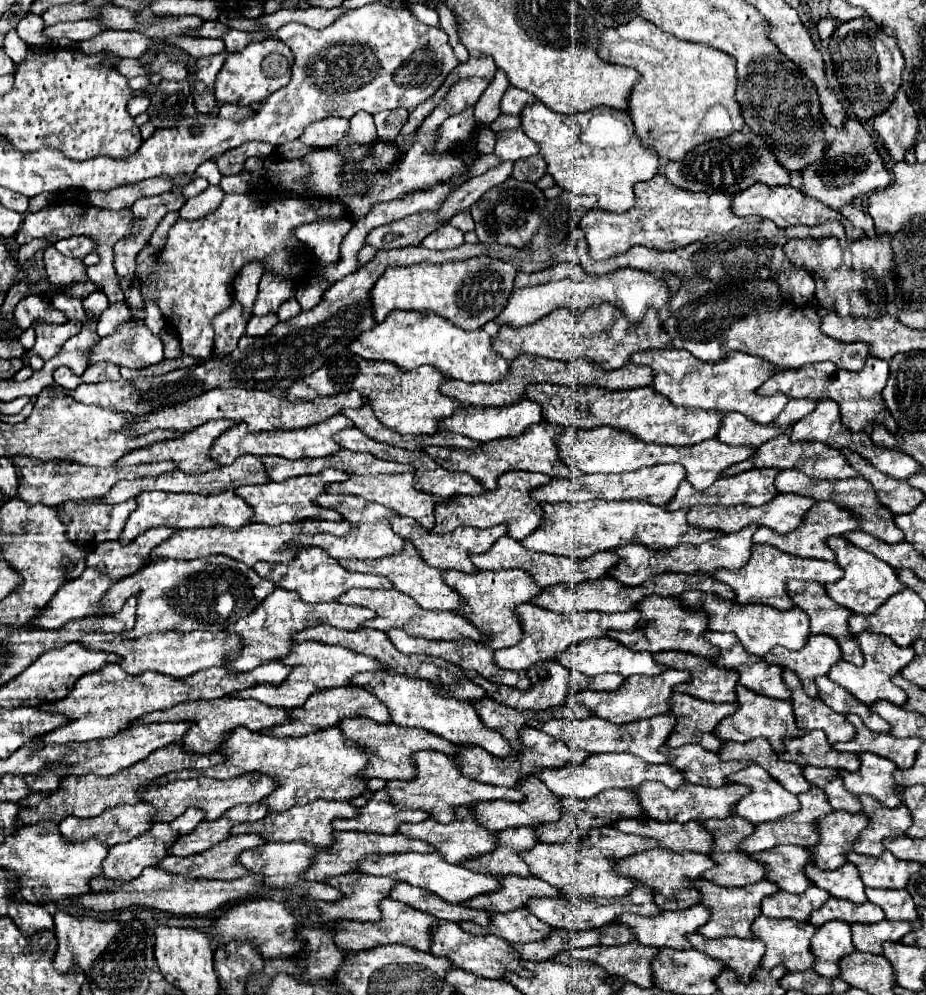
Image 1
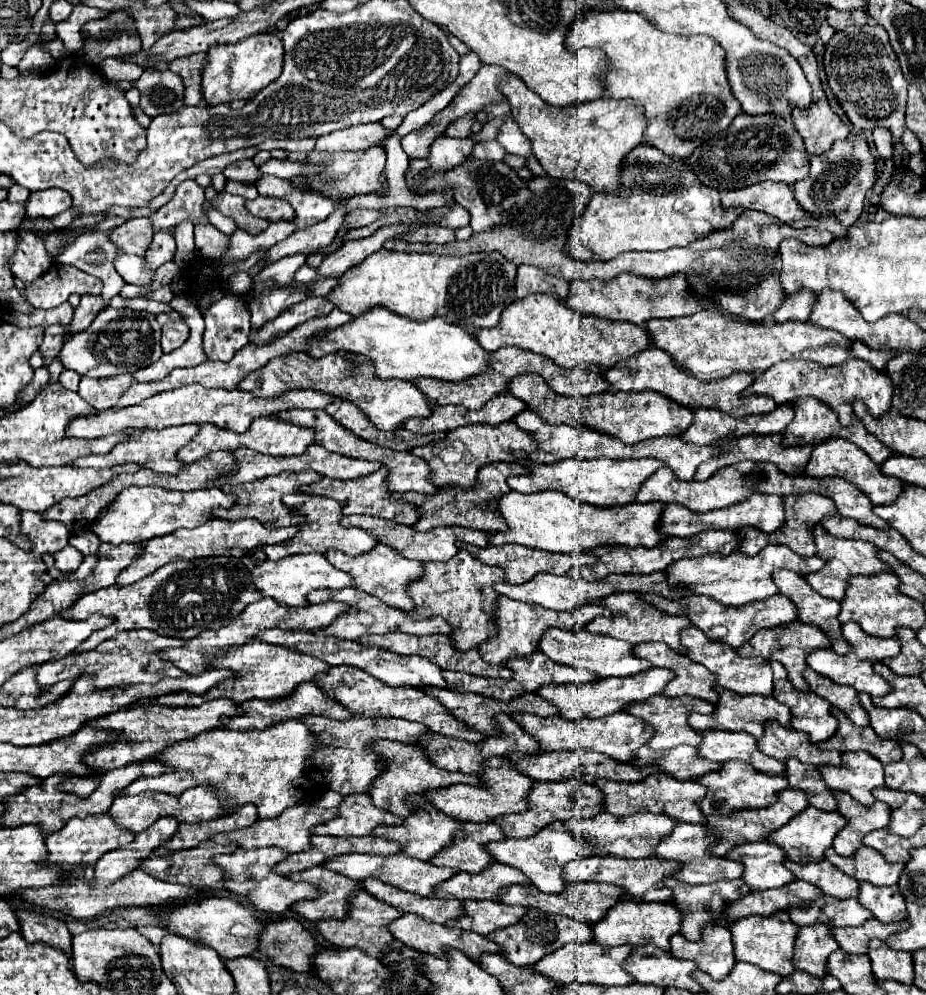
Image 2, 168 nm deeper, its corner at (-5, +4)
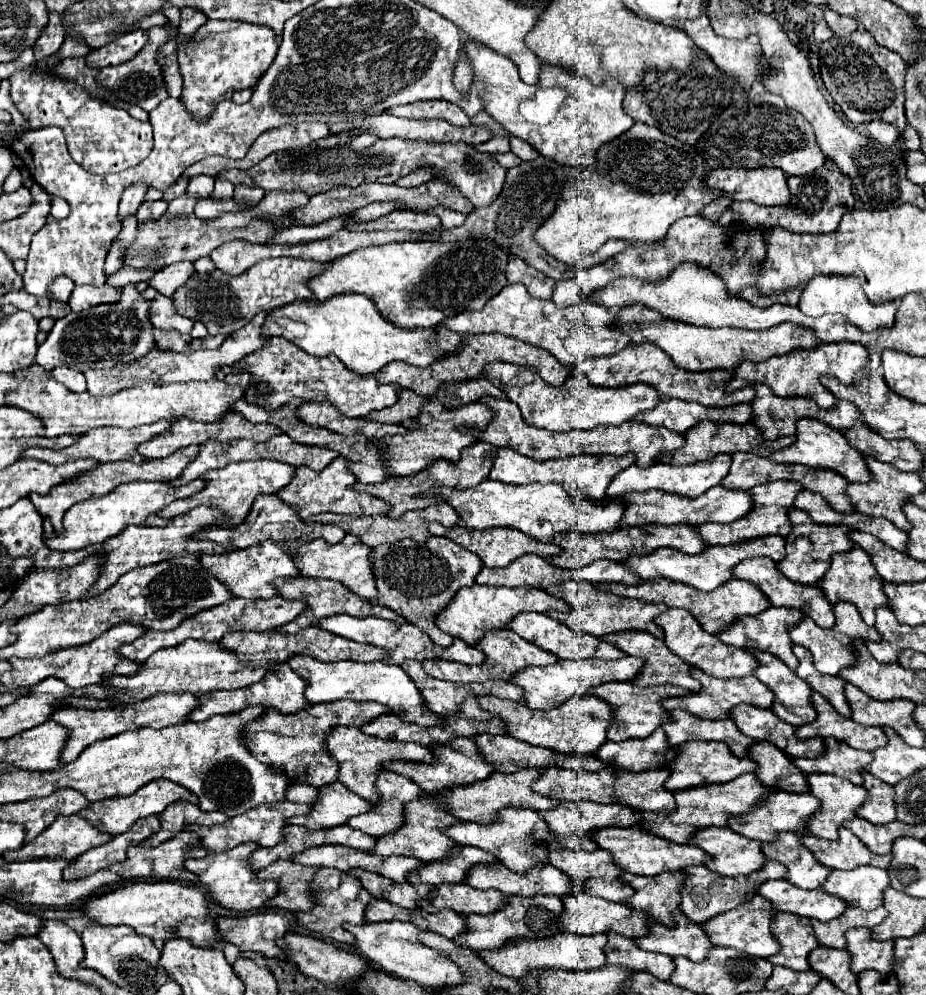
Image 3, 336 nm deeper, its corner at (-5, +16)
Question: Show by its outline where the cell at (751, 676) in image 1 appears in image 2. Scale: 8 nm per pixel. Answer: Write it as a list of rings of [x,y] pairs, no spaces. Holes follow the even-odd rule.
[[[689,626],[685,628],[681,634],[681,644],[687,650],[687,658],[703,664],[713,676],[715,676],[715,684],[721,688],[727,688],[731,692],[737,694],[761,694],[761,696],[771,696],[773,692],[773,672],[767,660],[763,658],[739,658],[739,654],[735,652],[735,648],[727,646],[727,644],[719,644],[713,640],[707,640],[707,636],[703,636],[703,632],[699,632],[699,628]]]

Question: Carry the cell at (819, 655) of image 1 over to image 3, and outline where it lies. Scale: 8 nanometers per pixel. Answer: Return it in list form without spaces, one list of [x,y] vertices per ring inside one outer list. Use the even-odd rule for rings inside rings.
[[[767,608],[767,612],[763,612],[763,616],[751,616],[747,620],[739,620],[739,624],[733,624],[731,628],[727,628],[727,632],[719,634],[719,640],[723,644],[729,646],[737,646],[737,648],[759,648],[765,652],[771,652],[773,656],[777,656],[785,666],[789,666],[791,670],[797,668],[797,660],[795,654],[791,650],[791,638],[789,638],[789,628],[795,626],[799,620],[803,620],[803,612],[795,612],[793,608]]]

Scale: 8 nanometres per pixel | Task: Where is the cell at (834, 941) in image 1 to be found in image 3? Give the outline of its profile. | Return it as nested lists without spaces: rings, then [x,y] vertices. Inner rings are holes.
[[[777,912],[773,930],[777,940],[781,942],[781,952],[771,956],[773,964],[793,970],[809,970],[809,954],[819,946],[811,920],[795,914]]]

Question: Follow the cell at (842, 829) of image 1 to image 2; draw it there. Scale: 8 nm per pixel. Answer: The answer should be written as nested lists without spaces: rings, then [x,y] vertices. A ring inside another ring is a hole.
[[[809,806],[803,812],[799,812],[799,816],[783,824],[783,828],[771,832],[771,836],[767,836],[767,842],[773,842],[779,848],[783,848],[791,862],[819,862],[823,858],[823,852],[831,846],[835,834],[843,826],[845,826],[845,818],[839,812],[823,812]]]

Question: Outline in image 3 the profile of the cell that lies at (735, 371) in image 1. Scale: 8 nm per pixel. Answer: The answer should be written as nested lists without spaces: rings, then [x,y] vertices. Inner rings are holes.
[[[639,344],[639,346],[627,346],[623,352],[615,356],[599,356],[599,358],[587,358],[583,360],[575,370],[575,376],[585,374],[591,384],[615,388],[615,386],[627,386],[635,382],[647,382],[653,388],[657,388],[659,394],[665,398],[679,398],[679,400],[695,400],[699,404],[717,408],[717,406],[733,406],[741,402],[751,402],[755,398],[755,388],[747,386],[737,392],[727,392],[727,380],[731,380],[731,372],[687,372],[683,368],[677,368],[673,360],[659,350],[655,344]]]

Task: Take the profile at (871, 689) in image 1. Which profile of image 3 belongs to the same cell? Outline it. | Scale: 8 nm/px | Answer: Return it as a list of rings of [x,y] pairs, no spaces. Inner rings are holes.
[[[843,602],[843,604],[835,604],[833,606],[833,612],[837,616],[837,622],[835,622],[835,628],[831,630],[825,630],[825,628],[819,628],[809,616],[805,616],[803,622],[799,622],[795,628],[791,628],[789,636],[795,644],[807,648],[811,654],[813,654],[813,660],[815,660],[815,668],[823,674],[839,674],[843,668],[851,668],[857,664],[857,656],[855,656],[855,648],[853,648],[853,640],[881,640],[881,634],[877,632],[877,628],[869,628],[857,608],[851,604],[851,602]]]

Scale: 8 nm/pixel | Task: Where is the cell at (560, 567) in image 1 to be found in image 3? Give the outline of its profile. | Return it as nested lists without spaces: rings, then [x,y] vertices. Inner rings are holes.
[[[429,524],[433,536],[445,536],[455,540],[457,544],[461,544],[463,548],[479,554],[483,558],[483,564],[489,568],[505,568],[511,562],[515,562],[519,556],[525,554],[537,554],[541,558],[551,558],[551,556],[559,556],[561,548],[553,542],[539,542],[529,538],[527,534],[515,530],[515,528],[487,528],[487,530],[471,530],[471,528],[463,528],[463,526],[455,526],[455,528],[445,528],[443,524]]]

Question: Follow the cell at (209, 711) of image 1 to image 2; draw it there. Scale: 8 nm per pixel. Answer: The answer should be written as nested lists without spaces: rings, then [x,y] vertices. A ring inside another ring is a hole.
[[[219,698],[219,700],[203,702],[197,708],[169,708],[169,706],[153,704],[153,706],[143,706],[143,708],[135,708],[135,710],[121,710],[121,712],[101,716],[101,718],[91,720],[89,724],[93,728],[107,728],[109,732],[125,732],[129,738],[115,740],[115,744],[107,744],[107,748],[95,748],[95,752],[91,752],[91,756],[87,756],[87,764],[91,764],[91,768],[107,772],[113,768],[123,768],[123,764],[141,762],[141,760],[153,758],[155,754],[163,752],[173,742],[189,740],[205,730],[217,728],[221,716],[237,716],[237,714],[241,714],[241,708],[237,702]]]

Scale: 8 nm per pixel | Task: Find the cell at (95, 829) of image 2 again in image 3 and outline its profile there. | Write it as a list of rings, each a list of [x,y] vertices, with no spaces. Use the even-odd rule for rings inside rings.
[[[81,814],[59,816],[33,842],[25,844],[23,848],[19,848],[15,852],[7,852],[7,856],[3,856],[3,858],[5,860],[35,860],[35,858],[67,858],[67,860],[73,860],[73,858],[85,854],[89,848],[101,846],[101,844],[105,844],[109,840],[113,840],[111,834],[101,832],[97,826],[93,826],[89,820],[85,820]]]

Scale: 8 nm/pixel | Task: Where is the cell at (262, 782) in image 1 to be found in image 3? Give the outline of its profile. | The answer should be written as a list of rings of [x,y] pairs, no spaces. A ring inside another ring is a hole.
[[[153,780],[151,784],[145,784],[143,788],[139,788],[137,792],[133,792],[131,796],[115,796],[115,798],[105,798],[99,802],[93,802],[91,808],[83,810],[83,816],[91,818],[93,824],[99,824],[99,828],[103,828],[105,832],[111,832],[113,836],[127,832],[139,818],[151,816],[151,814],[161,814],[169,804],[177,802],[177,800],[185,800],[191,804],[199,804],[199,798],[189,792],[187,788],[171,782],[171,780]]]

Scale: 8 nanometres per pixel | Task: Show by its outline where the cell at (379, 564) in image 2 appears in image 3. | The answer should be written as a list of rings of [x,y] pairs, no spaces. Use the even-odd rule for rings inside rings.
[[[355,534],[345,536],[343,542],[339,544],[329,544],[329,542],[323,542],[321,538],[315,538],[309,542],[291,540],[291,548],[295,548],[299,556],[299,568],[303,568],[303,576],[337,580],[367,600],[373,600],[379,596],[379,590],[375,586],[375,572],[373,572],[373,548],[363,544]]]

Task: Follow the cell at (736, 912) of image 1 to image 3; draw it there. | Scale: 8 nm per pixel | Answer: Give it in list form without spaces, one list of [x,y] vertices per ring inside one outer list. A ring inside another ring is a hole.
[[[627,872],[625,882],[635,888],[635,894],[627,904],[633,904],[633,908],[647,908],[647,912],[657,912],[657,922],[675,928],[677,922],[673,912],[681,906],[685,878],[685,872],[663,872],[659,876],[635,876]]]

